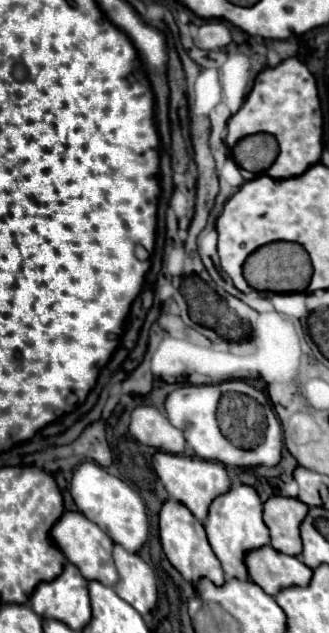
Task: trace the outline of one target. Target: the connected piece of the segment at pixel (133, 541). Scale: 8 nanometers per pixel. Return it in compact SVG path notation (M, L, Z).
M93 461L81 463L73 471L69 491L71 491L71 497L77 505L77 509L83 515L87 515L87 519L91 519L93 523L99 523L99 527L103 527L103 531L107 531L107 535L111 535L111 539L115 543L119 543L121 547L125 547L127 551L137 553L141 549L141 545L147 541L149 525L147 525L143 499L125 481L109 475L101 465L93 463Z

